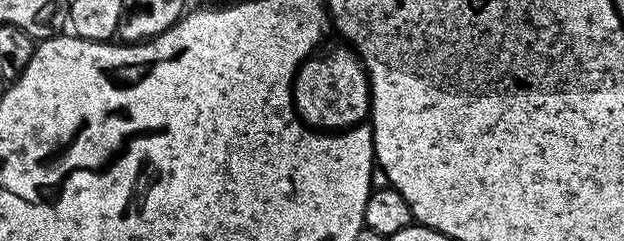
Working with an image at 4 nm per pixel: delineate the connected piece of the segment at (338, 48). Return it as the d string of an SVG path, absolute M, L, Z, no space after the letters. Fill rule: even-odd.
M337 44L310 55L300 64L293 79L293 106L297 115L313 129L347 130L359 126L371 112L369 81L363 63L350 47Z

